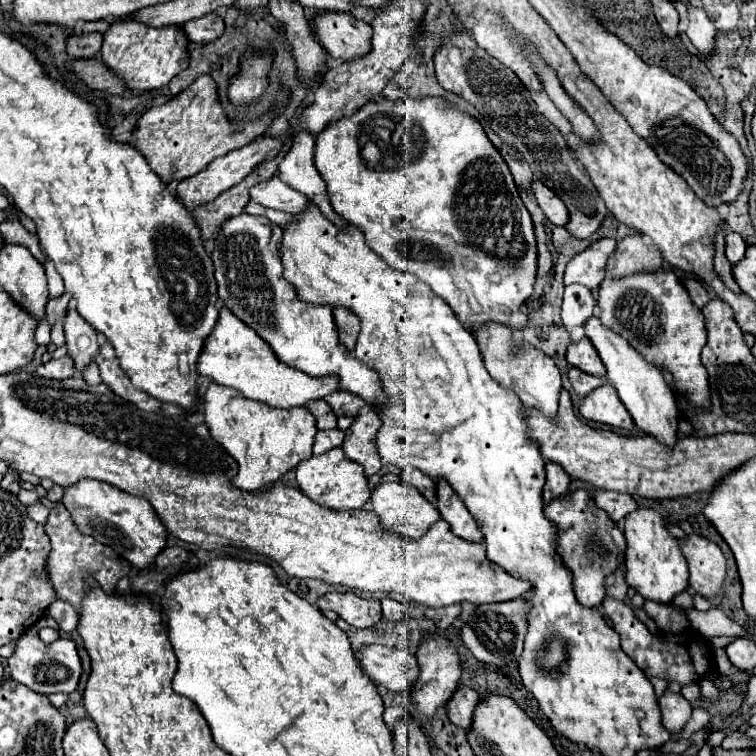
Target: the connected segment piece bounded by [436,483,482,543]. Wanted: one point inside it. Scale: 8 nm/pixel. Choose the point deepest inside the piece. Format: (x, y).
(461, 524)

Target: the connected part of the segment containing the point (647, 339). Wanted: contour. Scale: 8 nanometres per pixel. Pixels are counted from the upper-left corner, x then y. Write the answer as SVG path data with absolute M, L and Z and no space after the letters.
M656 271L656 275L632 275L624 283L612 283L604 279L598 291L600 321L612 327L618 335L624 335L632 347L656 363L656 367L668 367L676 379L676 391L688 395L698 407L708 407L708 373L700 363L700 351L704 347L706 331L704 317L698 307L692 305L688 293L672 271Z

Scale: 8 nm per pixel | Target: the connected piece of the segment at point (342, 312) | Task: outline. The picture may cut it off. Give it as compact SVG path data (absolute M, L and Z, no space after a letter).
M334 307L334 319L336 319L340 343L344 343L348 351L352 351L360 333L360 319L346 307Z

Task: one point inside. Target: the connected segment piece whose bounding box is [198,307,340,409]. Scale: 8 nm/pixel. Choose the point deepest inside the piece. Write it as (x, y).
(235, 356)

